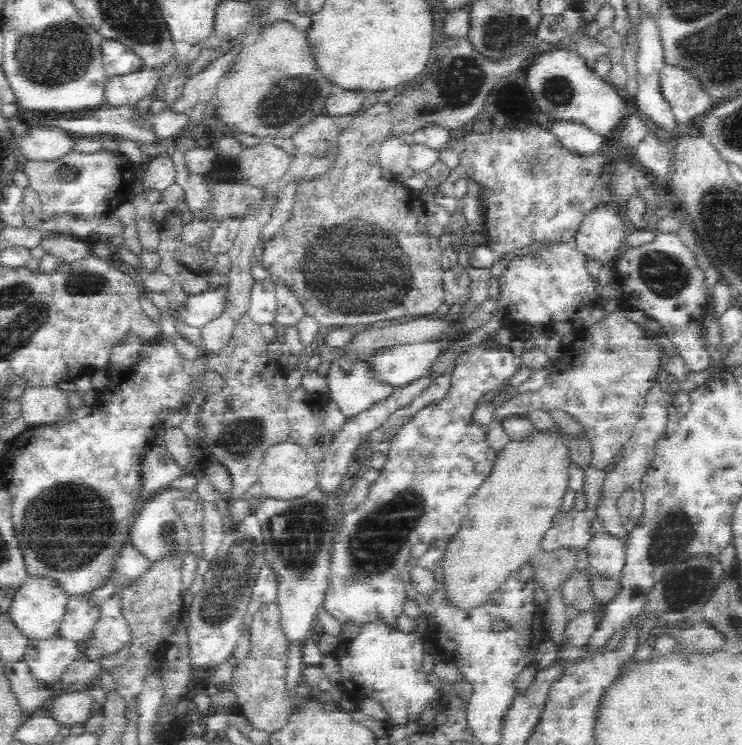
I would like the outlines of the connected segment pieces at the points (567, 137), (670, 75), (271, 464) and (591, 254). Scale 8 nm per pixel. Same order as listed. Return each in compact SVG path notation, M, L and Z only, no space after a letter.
M562 121L552 126L552 131L562 147L578 156L588 156L598 152L603 136L592 132L582 124Z
M665 65L660 72L662 98L671 106L677 125L687 125L697 116L712 111L712 97L702 89L698 79L682 67Z
M290 440L268 448L259 468L258 499L294 500L308 495L308 492L317 488L317 464L304 448Z
M615 202L599 204L588 213L574 236L574 247L588 259L594 259L614 271L621 244L626 237L624 214Z

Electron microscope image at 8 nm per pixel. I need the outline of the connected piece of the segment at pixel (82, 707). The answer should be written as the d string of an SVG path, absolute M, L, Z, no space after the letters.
M60 689L56 691L50 704L50 716L64 727L84 724L92 715L90 714L92 703L92 697L87 691Z

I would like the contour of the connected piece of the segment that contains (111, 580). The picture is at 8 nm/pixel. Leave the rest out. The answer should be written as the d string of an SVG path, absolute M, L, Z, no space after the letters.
M128 542L126 548L115 560L112 574L104 581L101 588L89 594L89 602L95 604L100 610L106 600L130 586L132 581L146 572L148 568L150 568L150 561L139 550L131 548Z

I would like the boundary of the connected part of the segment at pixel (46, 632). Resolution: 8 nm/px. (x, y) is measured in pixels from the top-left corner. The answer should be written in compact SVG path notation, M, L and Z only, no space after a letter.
M28 577L17 590L6 615L28 640L46 640L57 634L58 626L67 610L68 600L69 597L56 581L46 577Z

